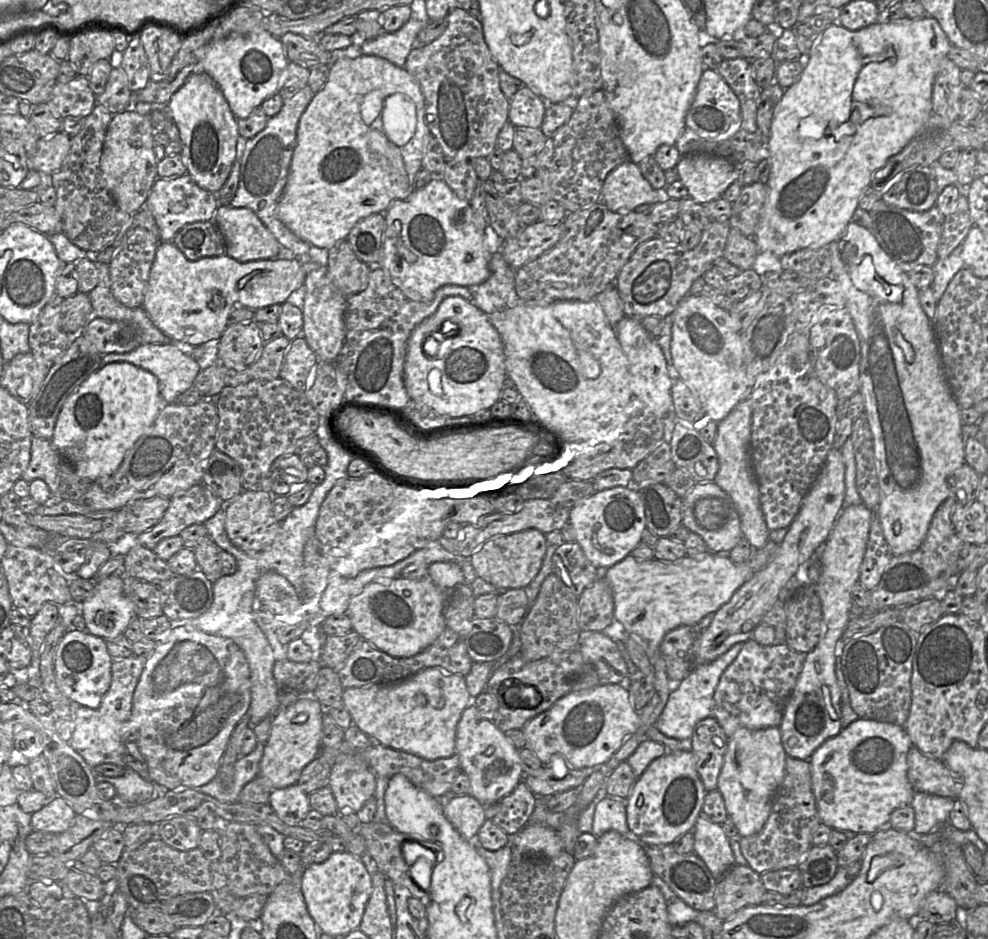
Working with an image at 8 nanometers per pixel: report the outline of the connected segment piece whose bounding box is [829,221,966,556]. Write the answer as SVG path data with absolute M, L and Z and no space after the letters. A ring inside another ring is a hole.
M853 221L848 224L844 234L829 245L829 250L832 259L831 276L841 284L842 290L846 296L846 308L853 320L860 342L860 392L864 398L865 411L873 435L874 455L880 488L880 502L877 509L873 510L873 512L878 517L885 539L893 555L899 556L914 552L922 545L935 512L939 506L950 497L950 488L948 486L949 476L966 463L960 406L955 400L944 374L939 347L933 328L933 321L929 319L923 311L918 297L918 289L911 283L908 274L886 254L868 229Z

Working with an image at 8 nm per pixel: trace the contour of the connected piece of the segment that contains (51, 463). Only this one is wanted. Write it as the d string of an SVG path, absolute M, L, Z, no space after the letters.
M32 435L31 458L21 478L28 483L35 479L43 480L49 487L52 497L49 502L63 501L59 494L58 474L62 457L51 440Z

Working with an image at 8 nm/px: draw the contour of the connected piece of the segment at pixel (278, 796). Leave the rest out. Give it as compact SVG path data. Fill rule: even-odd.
M297 783L285 788L272 789L268 804L276 815L289 825L299 825L311 809L309 795Z

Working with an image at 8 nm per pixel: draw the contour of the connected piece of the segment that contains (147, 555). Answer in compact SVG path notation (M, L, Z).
M141 545L132 546L128 549L128 551L124 555L124 567L125 567L125 573L127 577L141 580L147 583L150 583L152 585L157 586L160 582L164 580L168 580L173 576L180 576L180 575L174 575L173 572L169 569L167 562L160 559L153 550L143 547Z

